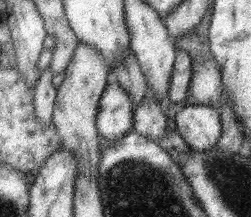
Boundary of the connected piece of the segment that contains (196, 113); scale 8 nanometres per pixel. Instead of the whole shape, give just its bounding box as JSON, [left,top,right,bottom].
[176,105,222,149]

